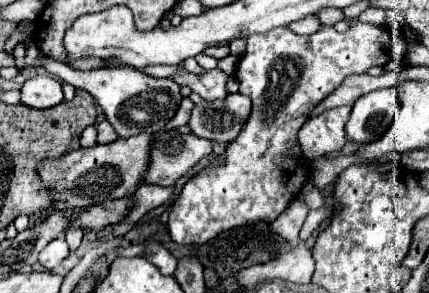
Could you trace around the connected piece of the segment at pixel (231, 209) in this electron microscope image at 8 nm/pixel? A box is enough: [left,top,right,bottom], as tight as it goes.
[168,21,390,245]

